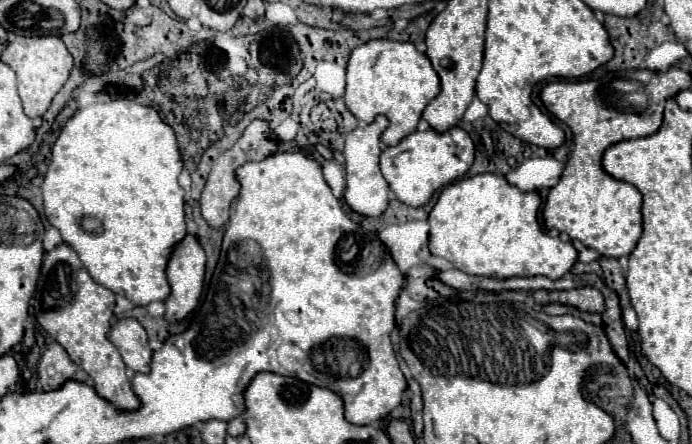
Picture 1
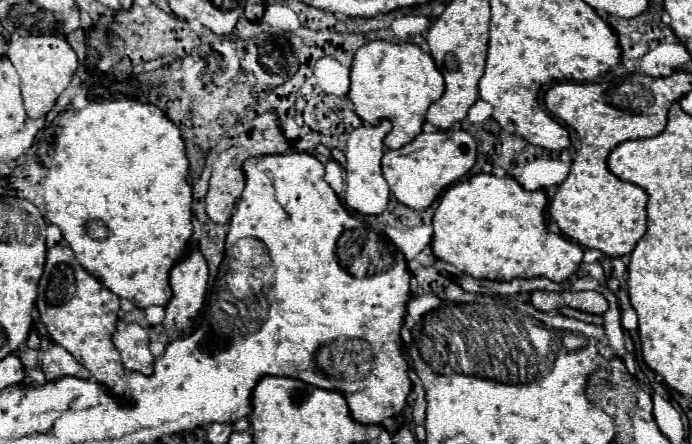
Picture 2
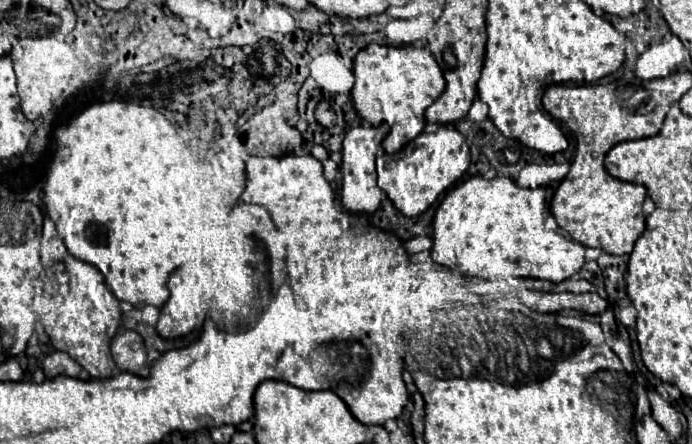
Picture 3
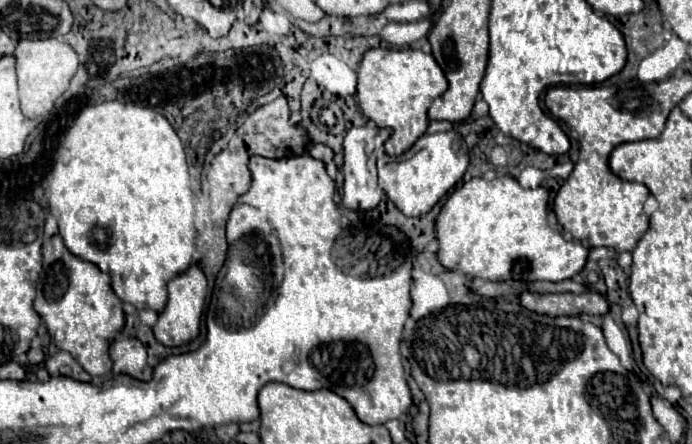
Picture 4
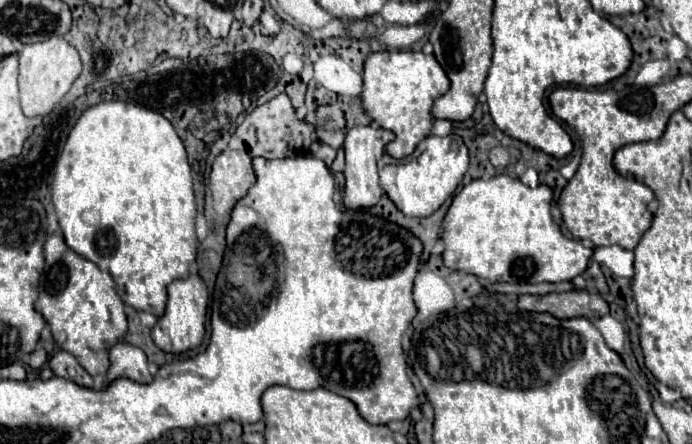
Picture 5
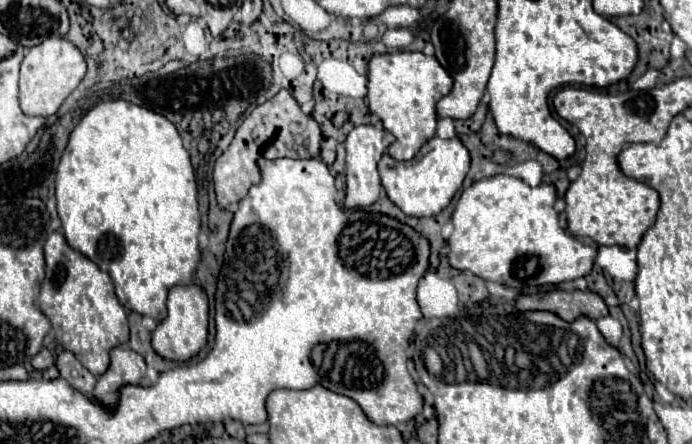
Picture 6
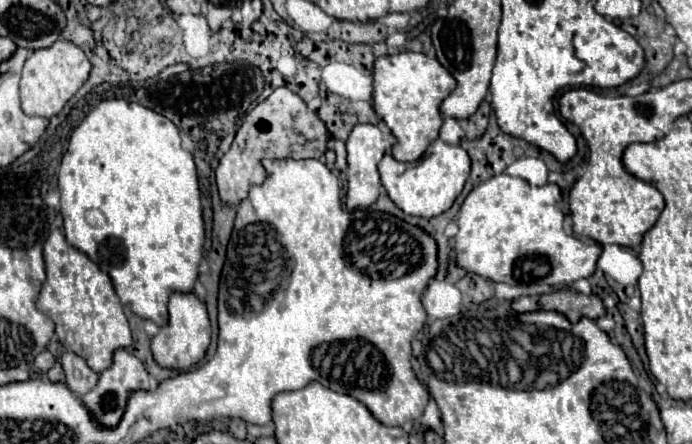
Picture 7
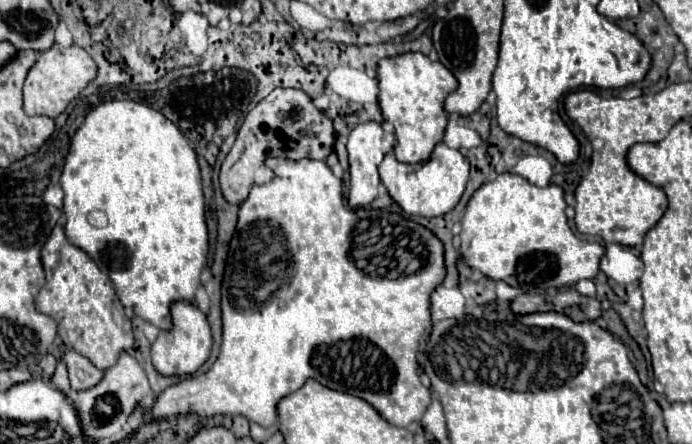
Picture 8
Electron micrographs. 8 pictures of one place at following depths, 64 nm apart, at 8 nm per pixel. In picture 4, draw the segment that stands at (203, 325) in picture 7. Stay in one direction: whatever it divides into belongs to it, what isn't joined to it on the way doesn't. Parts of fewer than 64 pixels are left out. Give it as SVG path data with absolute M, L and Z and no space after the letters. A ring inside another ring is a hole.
M190 266L184 274L176 276L170 284L168 284L168 304L164 308L164 312L158 316L154 330L156 340L162 346L182 346L192 342L194 338L198 338L200 334L200 320L202 320L202 312L204 312L204 302L206 302L206 290L209 284L206 284L207 277L198 266Z

